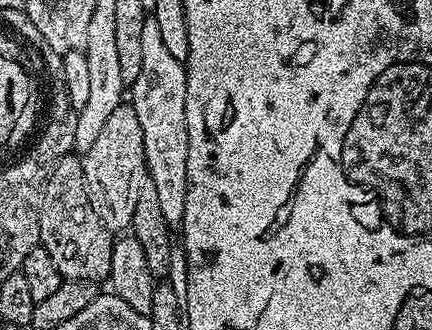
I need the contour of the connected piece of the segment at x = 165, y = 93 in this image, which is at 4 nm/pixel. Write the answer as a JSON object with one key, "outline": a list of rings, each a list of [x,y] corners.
{"outline":[[[147,18],[142,32],[142,69],[140,78],[128,88],[128,103],[136,110],[140,130],[144,130],[144,158],[148,183],[156,186],[164,222],[172,230],[181,229],[184,202],[188,198],[188,122],[184,114],[186,101],[186,65],[172,58],[164,47],[160,30],[153,18]]]}

